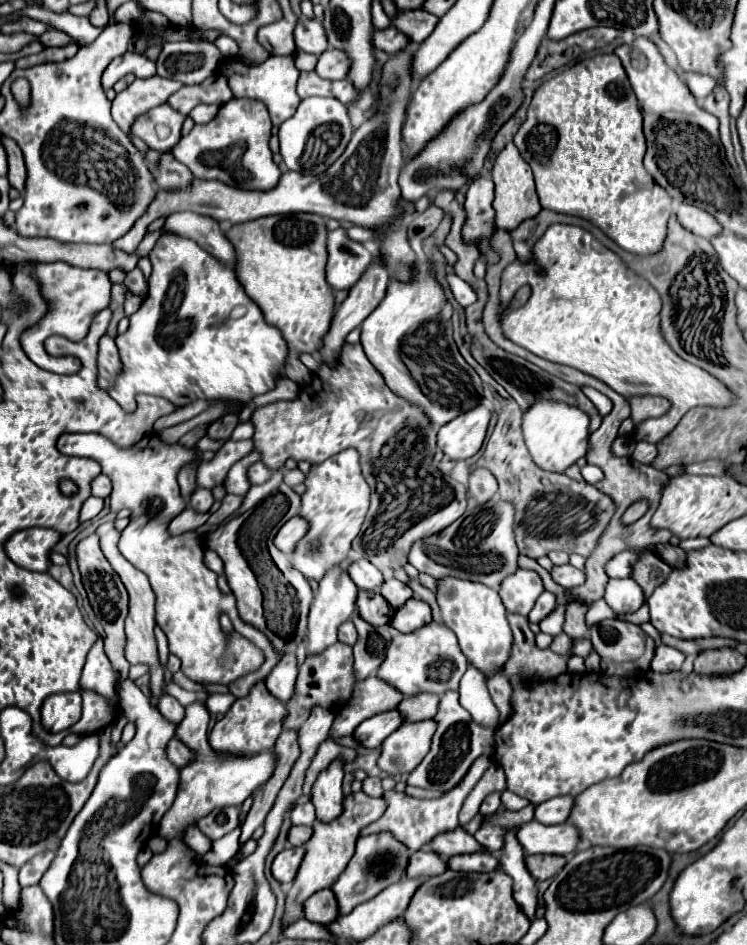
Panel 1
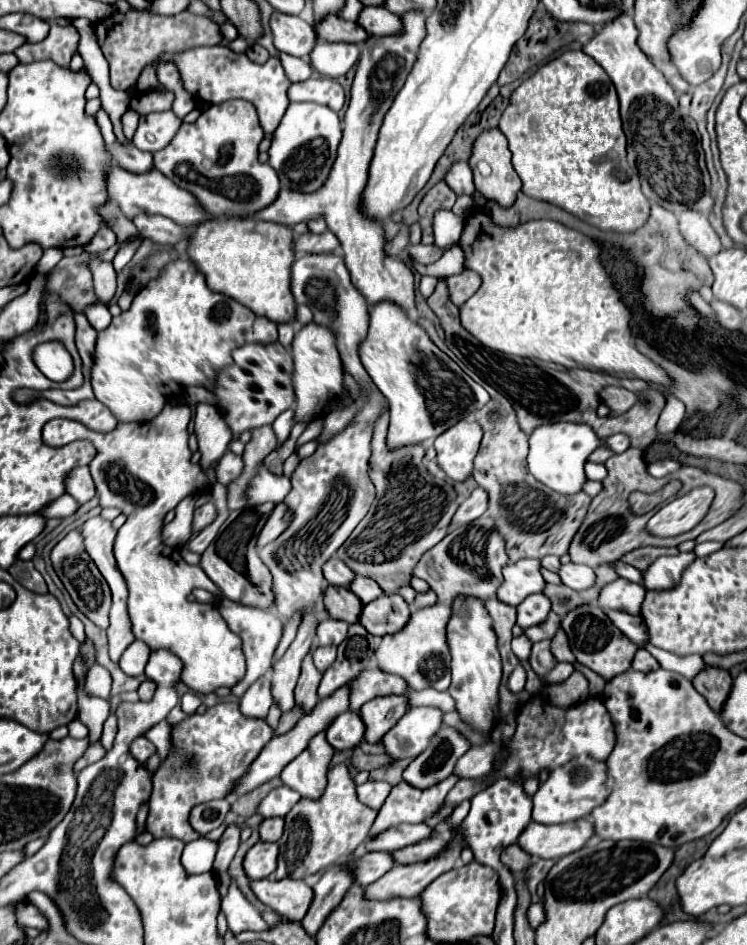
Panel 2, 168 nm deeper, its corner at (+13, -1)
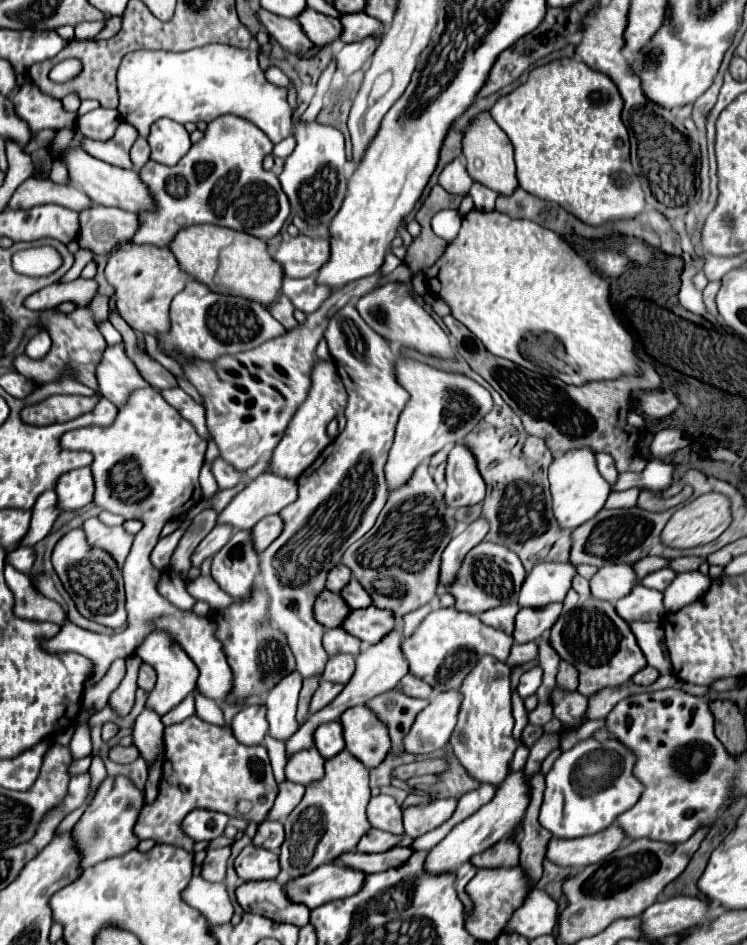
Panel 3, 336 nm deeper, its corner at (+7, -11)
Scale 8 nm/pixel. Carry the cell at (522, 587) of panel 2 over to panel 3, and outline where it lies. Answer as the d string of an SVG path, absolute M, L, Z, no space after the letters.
M538 563L520 589L520 607L544 607L554 601L564 601L572 579L576 577L576 567L572 563Z

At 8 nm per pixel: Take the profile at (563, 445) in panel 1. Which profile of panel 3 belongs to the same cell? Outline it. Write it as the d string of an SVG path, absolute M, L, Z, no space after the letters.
M588 447L568 451L562 457L554 457L548 469L548 479L552 491L552 511L562 529L576 529L584 525L604 507L610 495L610 483L598 473L594 453Z

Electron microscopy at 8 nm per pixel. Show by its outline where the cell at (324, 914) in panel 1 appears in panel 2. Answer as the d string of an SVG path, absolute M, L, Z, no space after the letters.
M296 879L252 881L252 891L266 907L290 921L302 921L312 905L312 887Z

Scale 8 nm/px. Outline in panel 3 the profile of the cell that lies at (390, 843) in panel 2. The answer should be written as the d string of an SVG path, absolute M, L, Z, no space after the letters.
M368 829L368 835L364 835L364 839L360 839L360 843L356 845L356 851L360 853L382 853L392 849L396 843L400 841L398 835L380 831L380 829Z

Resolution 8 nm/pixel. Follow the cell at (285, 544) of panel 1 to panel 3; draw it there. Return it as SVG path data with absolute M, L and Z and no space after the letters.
M268 515L256 527L252 527L252 541L258 553L262 553L282 531L282 519L278 515Z

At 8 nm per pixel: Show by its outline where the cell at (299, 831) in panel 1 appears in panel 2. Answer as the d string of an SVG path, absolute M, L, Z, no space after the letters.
M280 817L264 819L264 823L260 825L260 839L278 841L278 837L282 837L282 829L284 829L284 819L280 819Z

